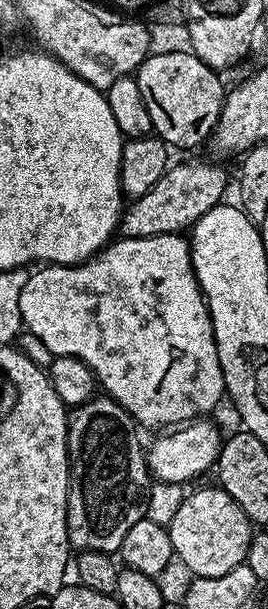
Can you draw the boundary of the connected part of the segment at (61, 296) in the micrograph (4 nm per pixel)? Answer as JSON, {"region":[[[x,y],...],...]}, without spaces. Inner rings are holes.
{"region":[[[182,234],[158,235],[157,237],[141,237],[128,239],[119,237],[110,245],[103,248],[98,255],[74,265],[43,265],[40,271],[31,271],[19,298],[19,312],[23,318],[23,327],[30,334],[41,337],[45,345],[49,345],[52,356],[68,355],[77,357],[96,377],[98,386],[103,387],[108,396],[119,403],[135,419],[140,428],[161,427],[167,429],[172,425],[183,425],[196,417],[206,416],[222,399],[225,399],[223,385],[223,370],[217,357],[215,330],[211,324],[211,312],[207,309],[207,301],[203,298],[203,290],[195,276],[191,264],[191,244]]]}

